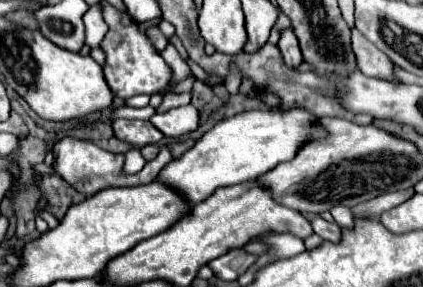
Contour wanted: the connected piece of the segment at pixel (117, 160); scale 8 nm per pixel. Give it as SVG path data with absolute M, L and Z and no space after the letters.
M61 137L55 145L53 145L53 155L55 155L55 171L69 183L73 185L75 189L79 189L81 193L85 195L93 195L95 191L99 189L105 189L105 187L111 187L111 185L145 185L145 183L151 183L155 181L155 177L159 175L159 171L171 163L175 157L171 155L171 151L163 145L161 147L161 153L149 161L143 171L135 173L135 175L125 175L123 173L123 155L113 155L109 151L103 151L99 149L95 143L91 141L85 141L85 139L77 139L77 137Z

